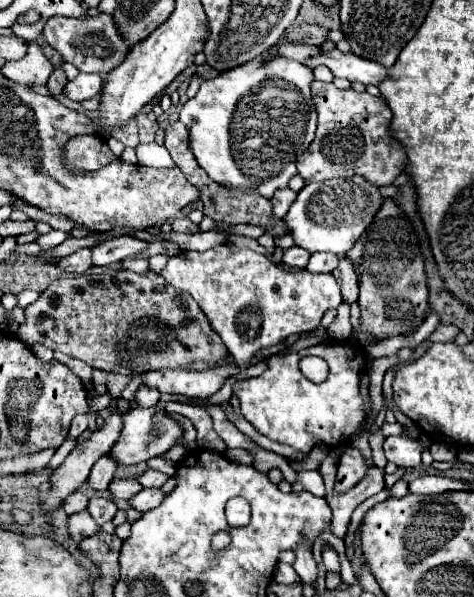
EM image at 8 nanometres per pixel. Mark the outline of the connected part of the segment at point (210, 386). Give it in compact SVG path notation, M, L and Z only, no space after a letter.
M234 363L222 365L222 367L214 367L214 369L206 369L206 371L186 371L186 369L148 371L148 373L142 375L142 383L156 387L160 393L180 393L180 395L188 395L188 397L206 399L206 397L214 395L218 389L222 389L222 385L226 383L226 379L230 377L230 369L232 367L234 367Z

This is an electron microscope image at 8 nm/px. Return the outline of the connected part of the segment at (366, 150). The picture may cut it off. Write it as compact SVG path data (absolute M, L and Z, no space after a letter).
M312 83L312 101L318 113L318 129L316 137L310 143L310 147L296 159L298 173L304 177L304 181L326 181L334 177L352 177L362 175L374 185L392 185L394 179L406 169L406 147L396 141L390 133L392 123L392 111L382 97L372 97L370 93L356 93L354 89L342 91L334 83Z

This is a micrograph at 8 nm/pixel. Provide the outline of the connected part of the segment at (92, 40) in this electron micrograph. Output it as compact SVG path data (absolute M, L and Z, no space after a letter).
M106 13L98 17L80 17L80 19L50 17L44 27L44 39L48 41L50 47L54 47L64 57L64 61L70 61L84 73L106 75L114 67L118 67L130 51L126 39L116 29L112 15Z

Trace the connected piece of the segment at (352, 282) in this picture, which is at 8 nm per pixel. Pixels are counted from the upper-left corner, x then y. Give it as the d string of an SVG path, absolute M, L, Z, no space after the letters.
M348 257L340 259L340 265L332 271L338 285L342 287L344 303L352 303L358 299L358 275L354 271L354 265L348 261Z

